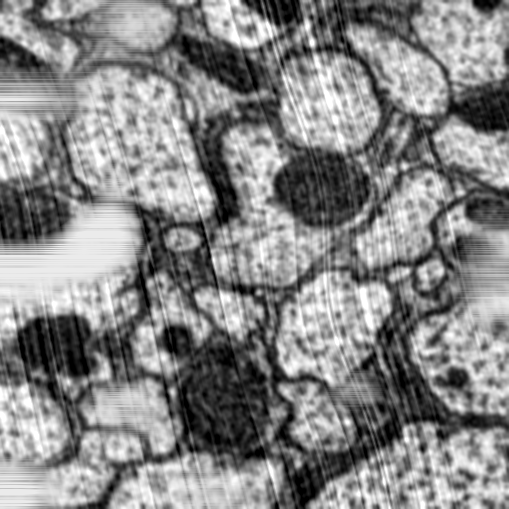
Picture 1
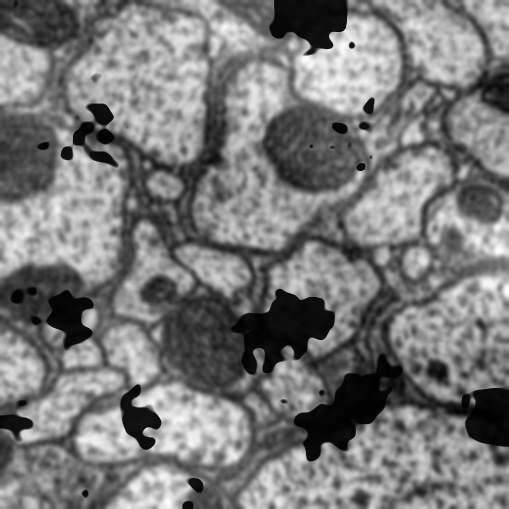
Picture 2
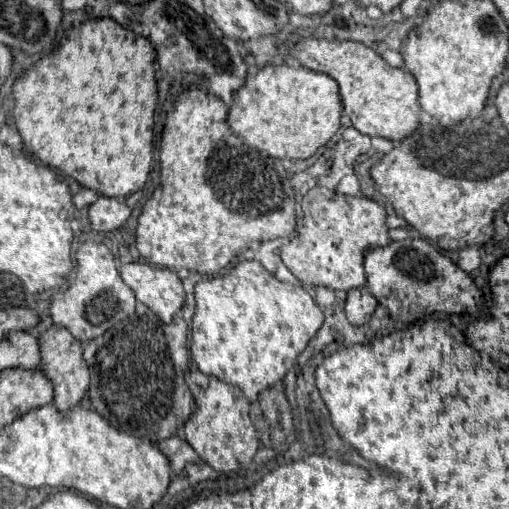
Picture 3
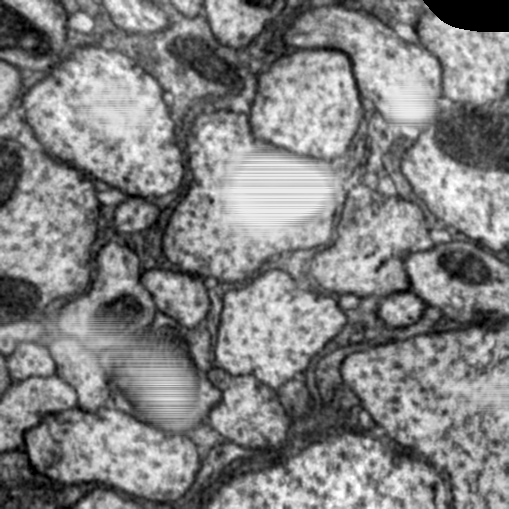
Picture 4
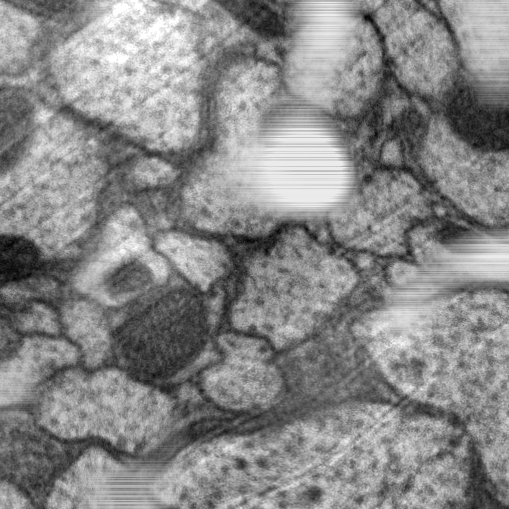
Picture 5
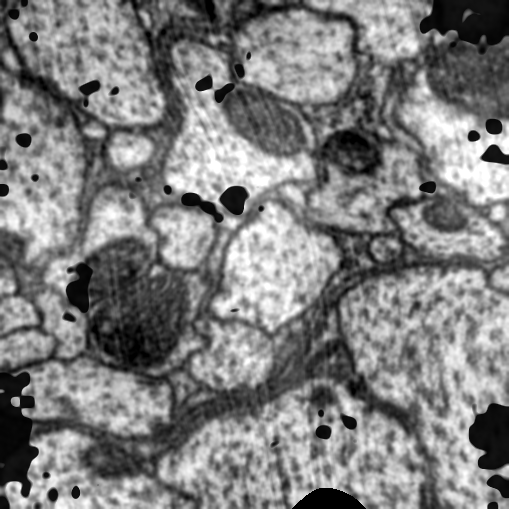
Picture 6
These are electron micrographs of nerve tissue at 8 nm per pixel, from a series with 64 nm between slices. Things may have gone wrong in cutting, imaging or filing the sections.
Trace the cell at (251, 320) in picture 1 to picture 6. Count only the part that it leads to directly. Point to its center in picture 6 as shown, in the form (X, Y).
(189, 238)

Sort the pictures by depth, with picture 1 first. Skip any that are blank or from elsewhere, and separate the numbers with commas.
1, 2, 5, 3, 4, 6

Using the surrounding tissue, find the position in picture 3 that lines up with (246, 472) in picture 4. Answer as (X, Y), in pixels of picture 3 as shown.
(211, 492)

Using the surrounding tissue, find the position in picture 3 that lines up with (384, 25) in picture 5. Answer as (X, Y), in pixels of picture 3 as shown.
(347, 84)

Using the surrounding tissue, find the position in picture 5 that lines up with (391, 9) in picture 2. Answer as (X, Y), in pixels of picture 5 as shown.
(378, 13)

